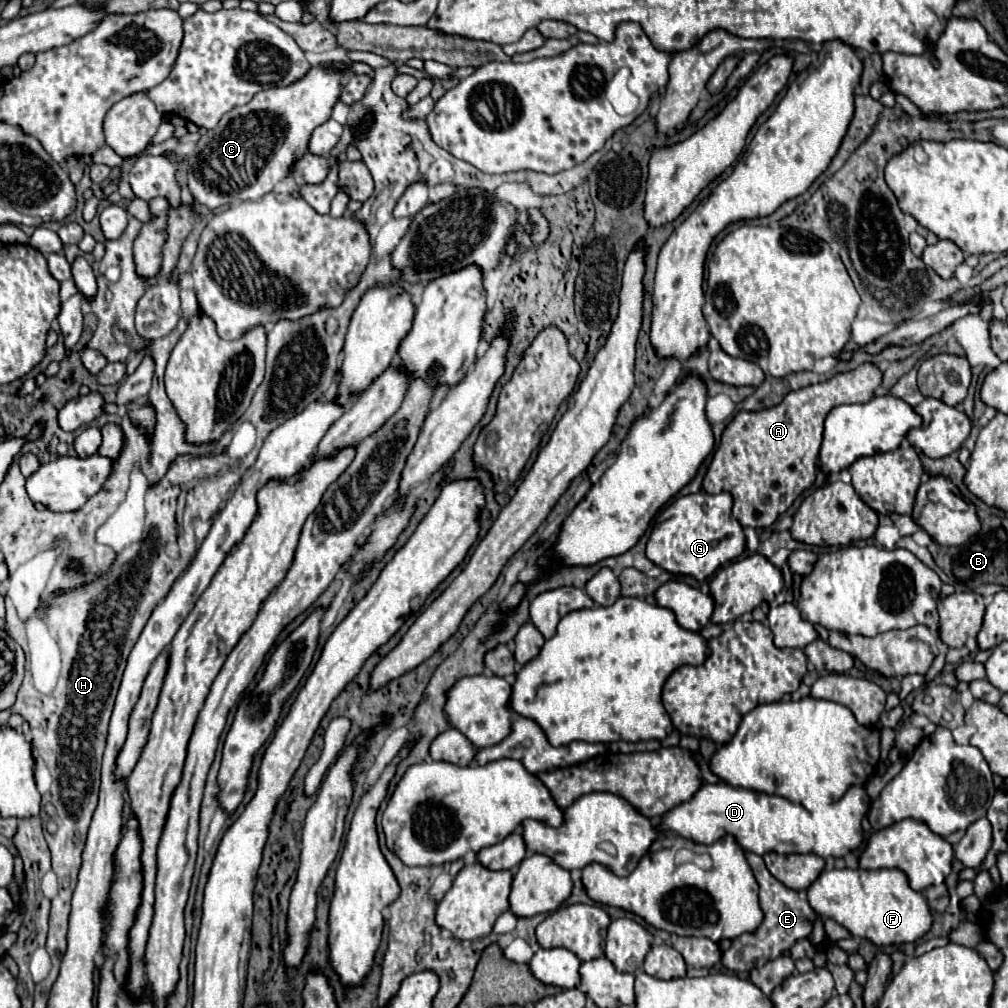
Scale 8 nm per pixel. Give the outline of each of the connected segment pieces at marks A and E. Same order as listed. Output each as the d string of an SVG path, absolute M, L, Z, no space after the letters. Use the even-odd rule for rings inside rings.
M862 363L824 383L790 391L784 401L774 407L752 413L740 411L726 425L720 445L712 455L712 463L702 483L704 491L712 495L728 491L734 497L734 517L742 527L772 527L794 499L816 479L824 419L828 411L844 403L870 401L880 383L880 367L876 363Z
M748 851L746 859L748 859L748 863L754 871L754 877L760 885L760 907L764 911L764 921L760 923L760 927L756 931L736 937L730 945L730 949L726 949L722 953L722 965L730 971L736 971L736 973L744 973L744 971L752 971L754 967L762 967L764 963L778 959L780 955L790 951L790 947L796 941L810 937L812 927L814 927L816 917L818 917L816 911L810 907L810 903L798 891L784 887L778 879L774 879L770 875L770 871L766 869L760 855Z

